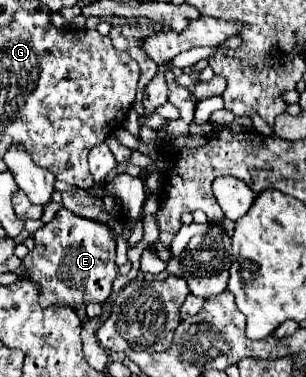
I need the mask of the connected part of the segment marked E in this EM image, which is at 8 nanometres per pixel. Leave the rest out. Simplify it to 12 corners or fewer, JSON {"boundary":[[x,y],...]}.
{"boundary":[[67,208],[23,258],[41,306],[105,302],[109,226]]}

